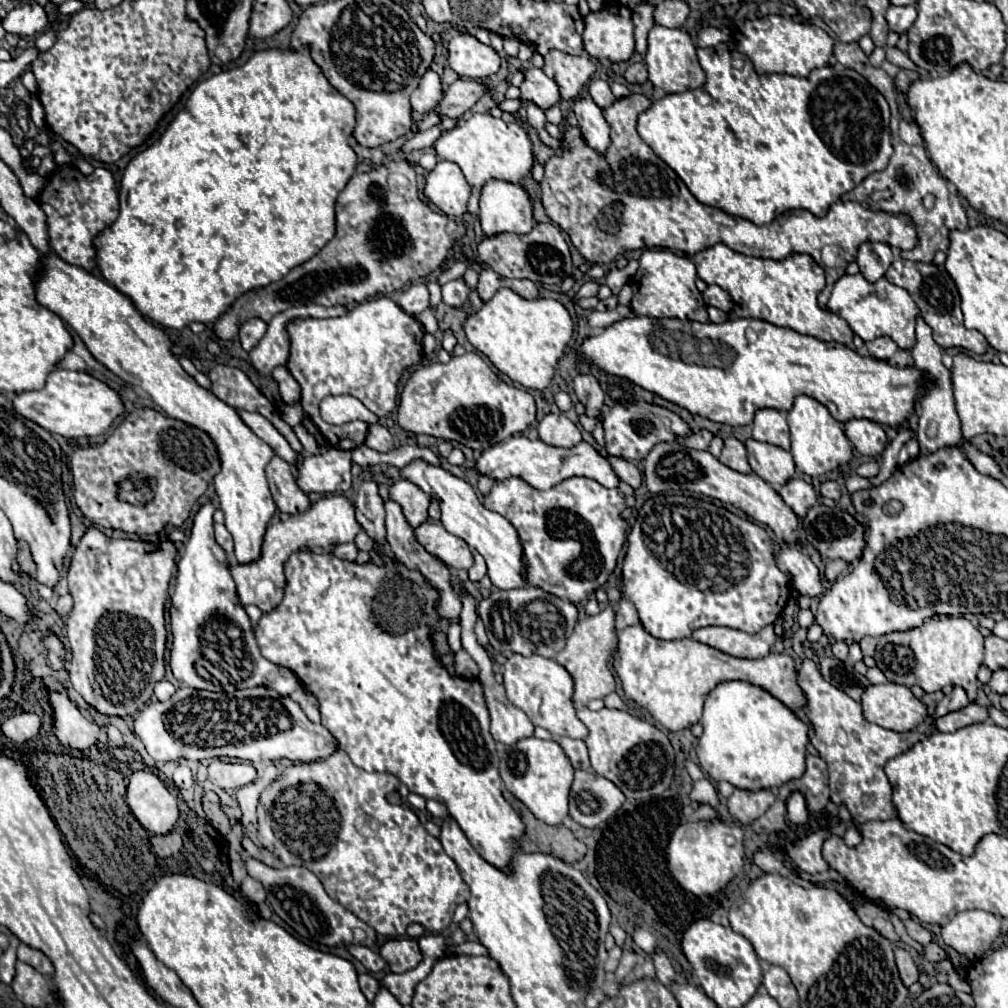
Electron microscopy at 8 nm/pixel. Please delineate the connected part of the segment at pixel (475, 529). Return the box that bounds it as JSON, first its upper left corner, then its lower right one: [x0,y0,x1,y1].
[401,460,527,590]

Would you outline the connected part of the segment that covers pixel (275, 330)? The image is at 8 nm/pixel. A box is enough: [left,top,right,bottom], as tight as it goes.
[249,304,347,376]

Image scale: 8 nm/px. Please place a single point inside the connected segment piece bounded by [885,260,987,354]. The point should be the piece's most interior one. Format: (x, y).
(932, 289)

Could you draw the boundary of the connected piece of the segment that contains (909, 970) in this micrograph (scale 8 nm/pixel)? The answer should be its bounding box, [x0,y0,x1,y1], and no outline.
[895,948,919,986]

